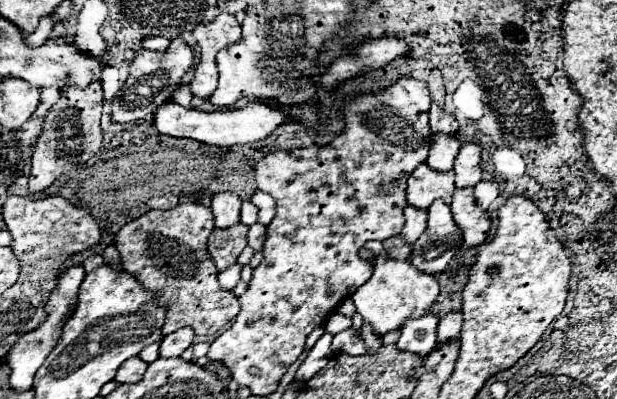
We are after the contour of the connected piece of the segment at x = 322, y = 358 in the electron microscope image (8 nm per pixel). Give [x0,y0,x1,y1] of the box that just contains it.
[295,333,333,383]

